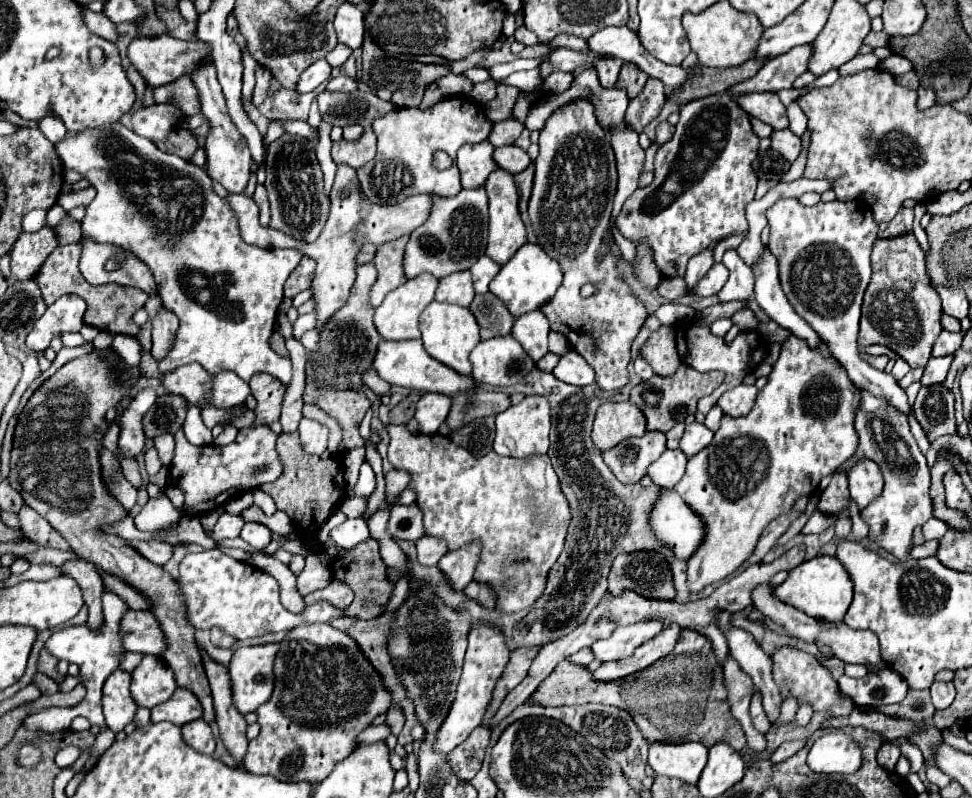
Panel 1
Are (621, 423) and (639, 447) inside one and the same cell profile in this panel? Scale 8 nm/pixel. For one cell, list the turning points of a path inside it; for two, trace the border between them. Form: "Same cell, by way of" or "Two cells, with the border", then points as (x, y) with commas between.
Two cells, with the border (603, 453), (607, 449), (614, 448), (615, 445), (620, 444), (622, 440), (644, 436), (644, 434), (647, 431)

